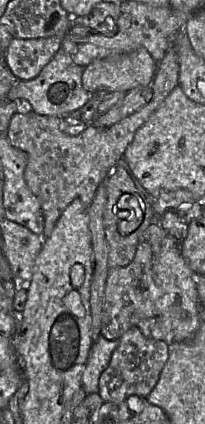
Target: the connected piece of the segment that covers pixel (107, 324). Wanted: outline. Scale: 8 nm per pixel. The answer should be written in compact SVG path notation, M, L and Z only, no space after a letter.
M151 223L142 233L133 260L124 267L109 268L101 312L101 335L107 340L119 340L121 336L137 326L143 319L156 317L156 300L160 291L152 278L152 259L160 250L161 241L168 235L159 223Z

